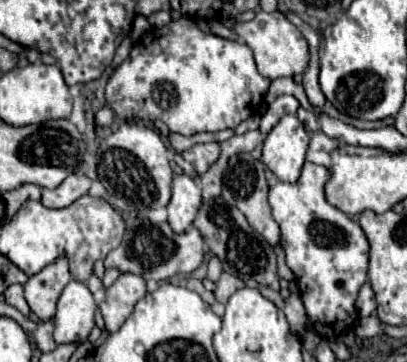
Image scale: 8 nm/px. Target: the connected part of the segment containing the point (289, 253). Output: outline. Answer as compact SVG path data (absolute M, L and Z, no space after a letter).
M304 162L302 174L294 184L278 182L270 188L268 202L272 216L280 226L280 246L286 252L286 264L296 274L300 298L306 308L310 326L326 340L336 340L344 330L352 328L356 312L356 296L368 274L368 240L360 224L328 204L324 186L330 170L312 162Z

